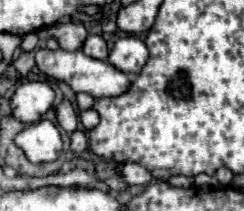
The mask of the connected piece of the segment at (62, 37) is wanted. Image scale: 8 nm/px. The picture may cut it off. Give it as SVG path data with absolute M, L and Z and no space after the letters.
M66 21L66 23L56 23L56 25L50 25L46 29L40 29L38 37L40 39L54 37L58 41L60 49L64 49L64 51L76 51L76 49L82 47L82 43L88 37L88 33L86 33L82 23Z

